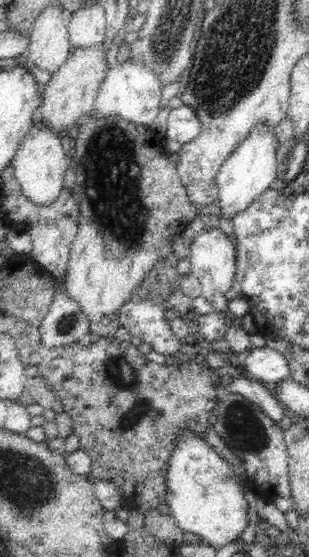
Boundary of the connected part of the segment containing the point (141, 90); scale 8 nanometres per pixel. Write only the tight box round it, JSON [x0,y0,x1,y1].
[93,62,164,127]

